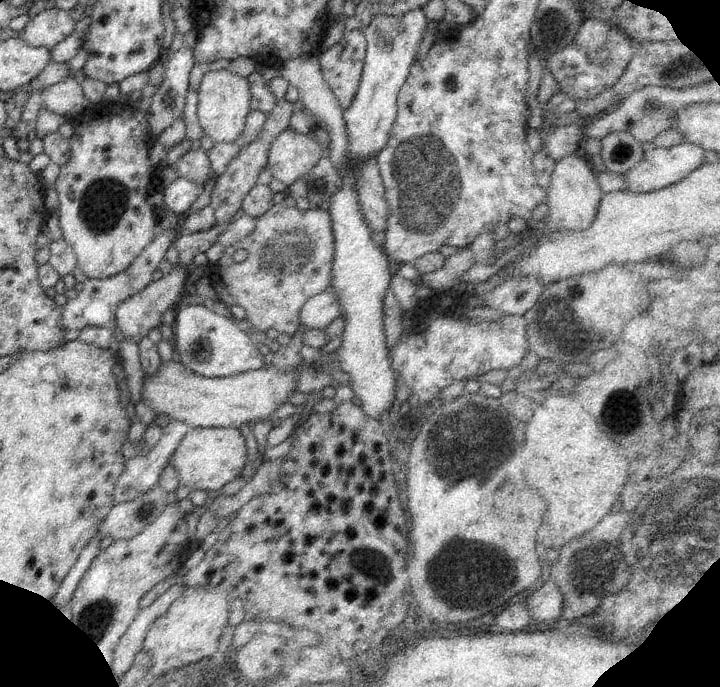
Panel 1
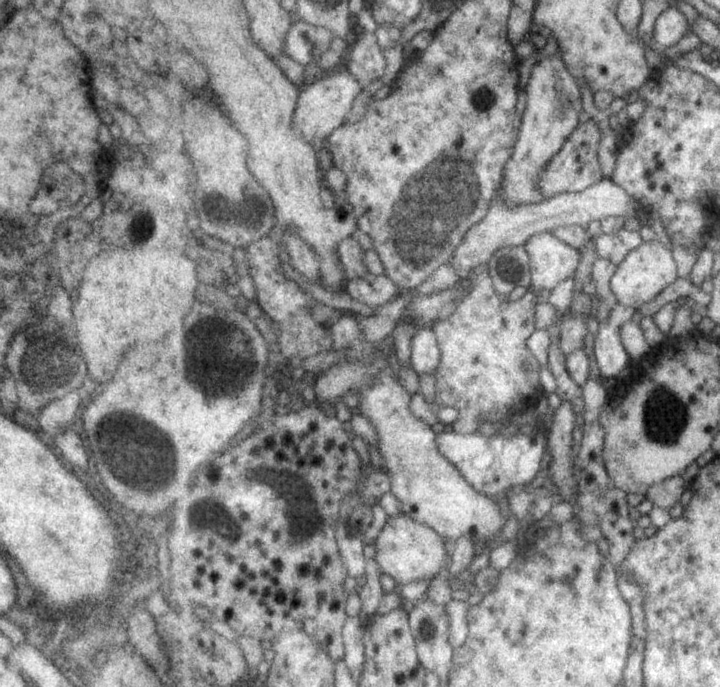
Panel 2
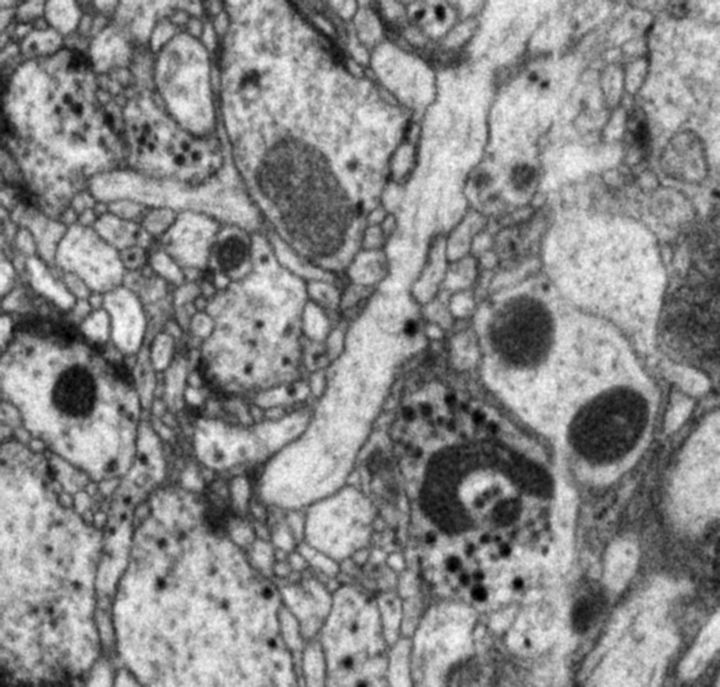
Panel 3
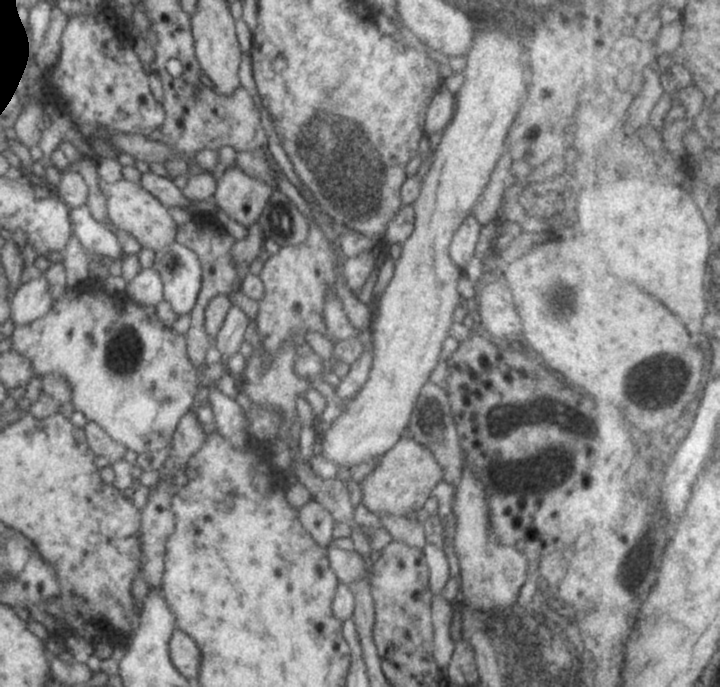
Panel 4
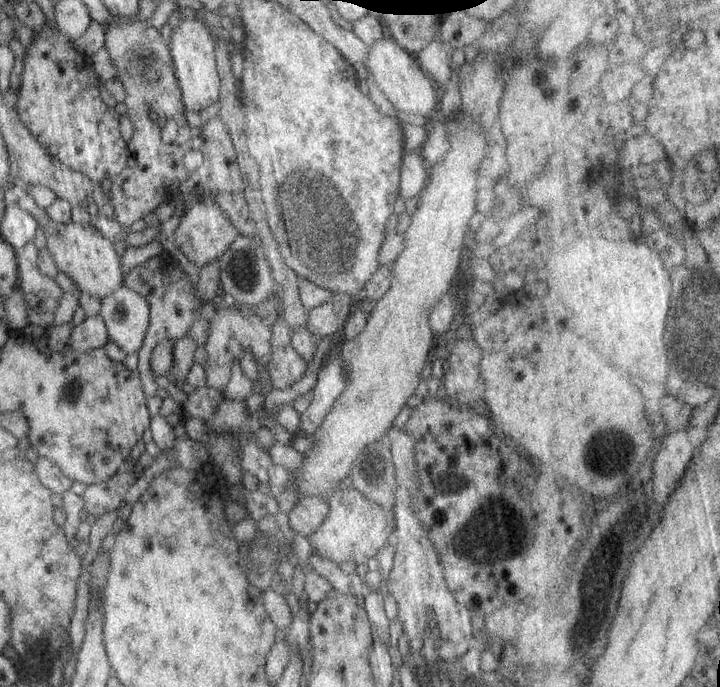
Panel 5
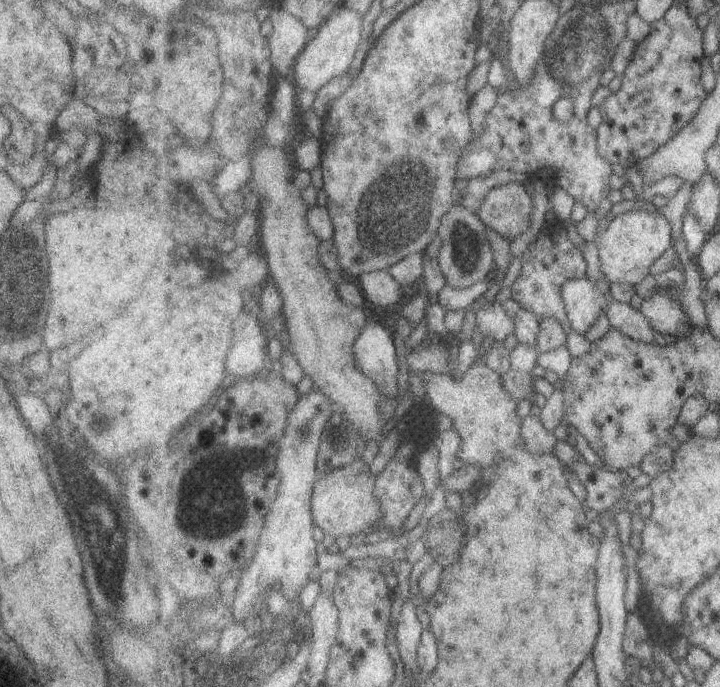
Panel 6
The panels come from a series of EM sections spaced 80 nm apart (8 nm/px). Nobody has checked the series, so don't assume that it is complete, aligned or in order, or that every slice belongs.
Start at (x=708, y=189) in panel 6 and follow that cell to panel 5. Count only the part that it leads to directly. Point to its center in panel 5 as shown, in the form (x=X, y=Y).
(x=17, y=228)

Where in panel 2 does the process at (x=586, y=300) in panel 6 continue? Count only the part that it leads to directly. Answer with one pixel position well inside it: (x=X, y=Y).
(x=613, y=357)

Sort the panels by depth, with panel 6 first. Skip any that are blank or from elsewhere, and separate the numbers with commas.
6, 5, 4, 3, 2, 1

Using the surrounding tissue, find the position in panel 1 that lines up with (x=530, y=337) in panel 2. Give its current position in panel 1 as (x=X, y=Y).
(x=259, y=228)

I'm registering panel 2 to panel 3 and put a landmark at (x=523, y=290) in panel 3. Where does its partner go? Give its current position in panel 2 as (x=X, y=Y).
(x=212, y=314)

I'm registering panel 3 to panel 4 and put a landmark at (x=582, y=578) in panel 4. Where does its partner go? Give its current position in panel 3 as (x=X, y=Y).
(x=537, y=622)

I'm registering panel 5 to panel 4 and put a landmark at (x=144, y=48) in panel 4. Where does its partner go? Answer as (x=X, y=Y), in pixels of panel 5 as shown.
(x=112, y=90)

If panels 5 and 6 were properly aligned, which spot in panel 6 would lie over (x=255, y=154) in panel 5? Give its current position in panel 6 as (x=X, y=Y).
(x=466, y=137)

